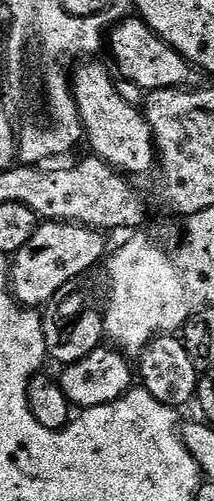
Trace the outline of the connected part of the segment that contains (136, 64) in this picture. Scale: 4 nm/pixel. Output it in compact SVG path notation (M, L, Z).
M128 17L118 24L110 32L109 47L111 43L111 55L115 58L114 70L122 78L133 81L133 85L141 85L145 93L156 91L157 89L169 89L170 87L186 88L191 79L192 64L187 58L165 42L149 24L143 22L138 17Z

